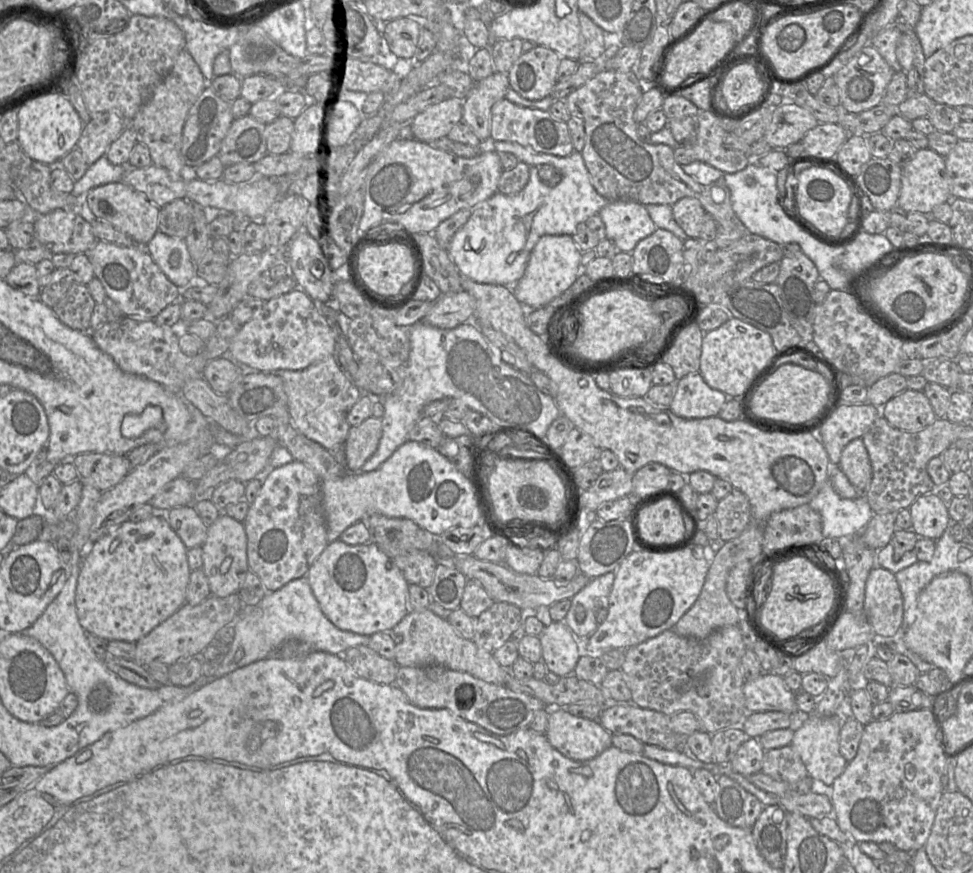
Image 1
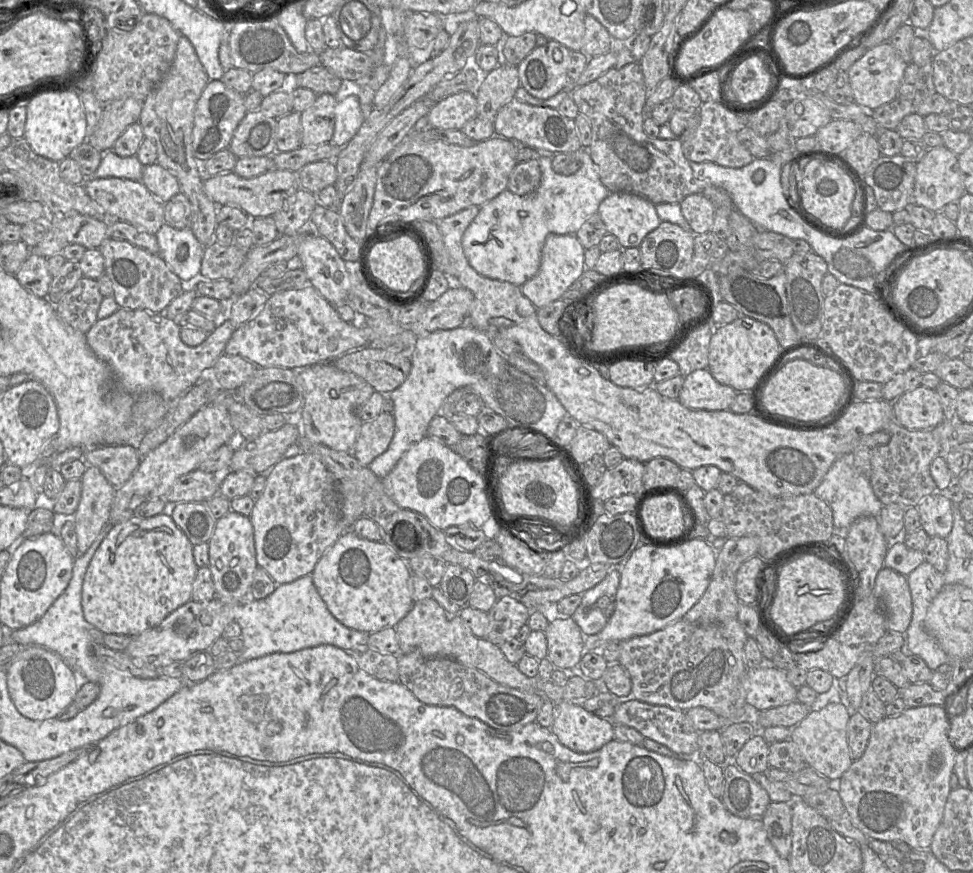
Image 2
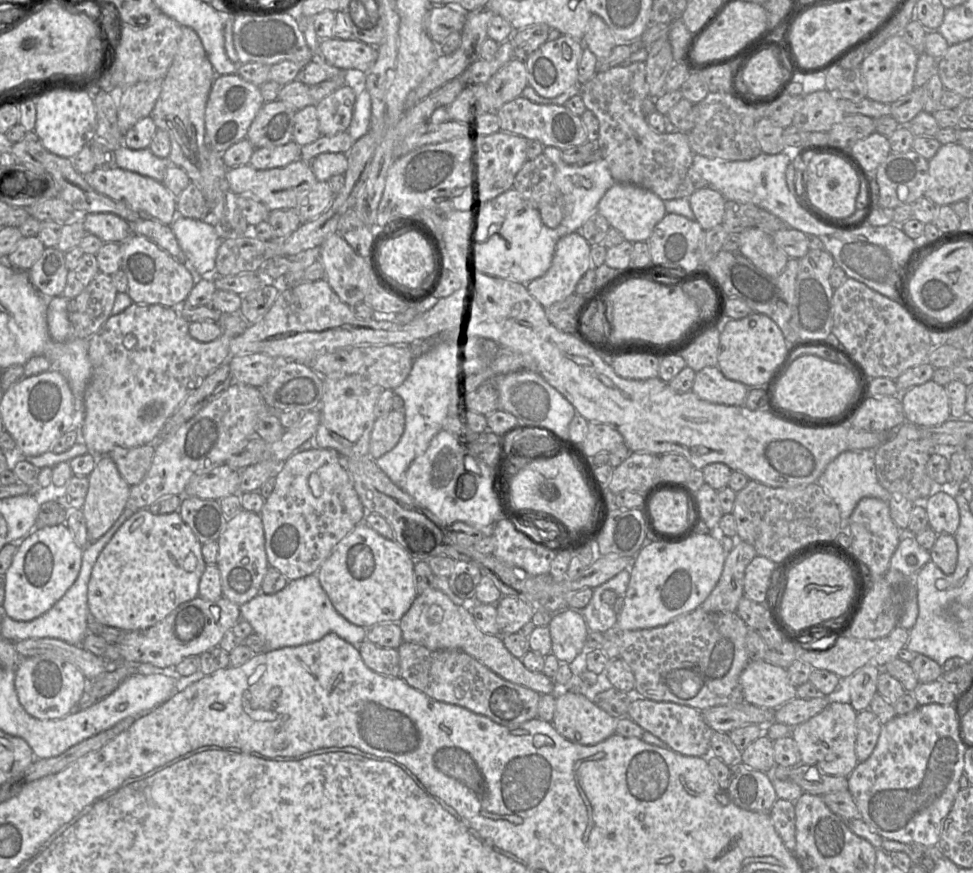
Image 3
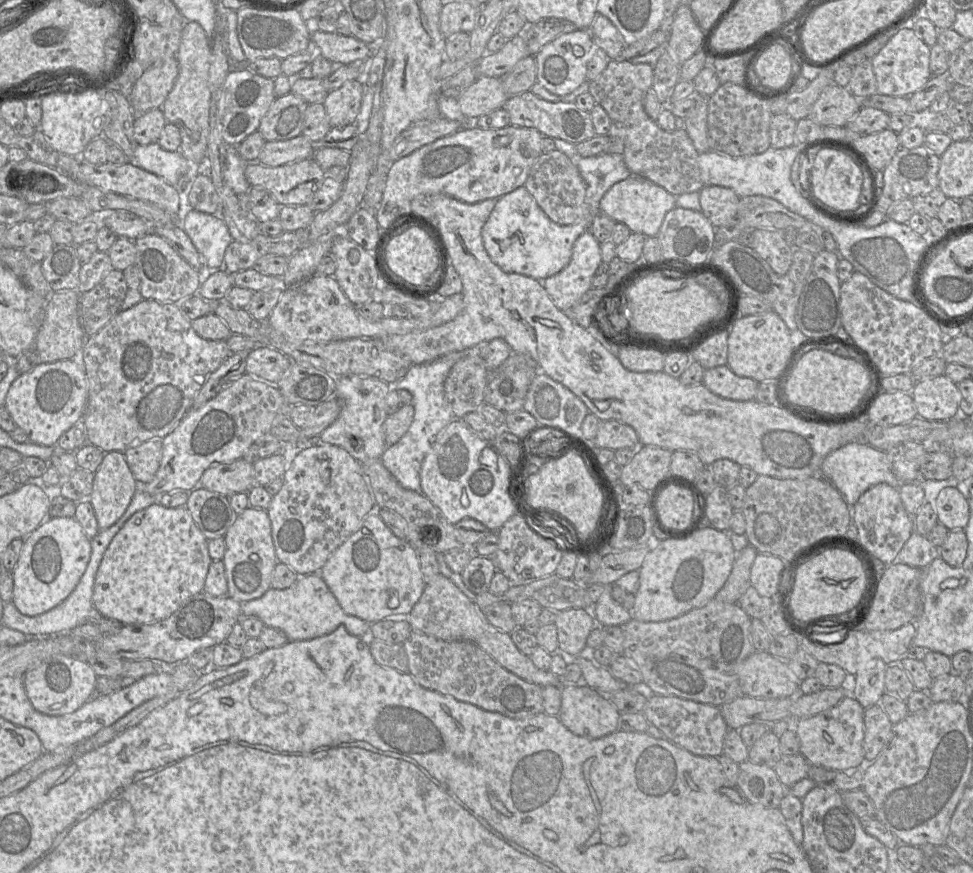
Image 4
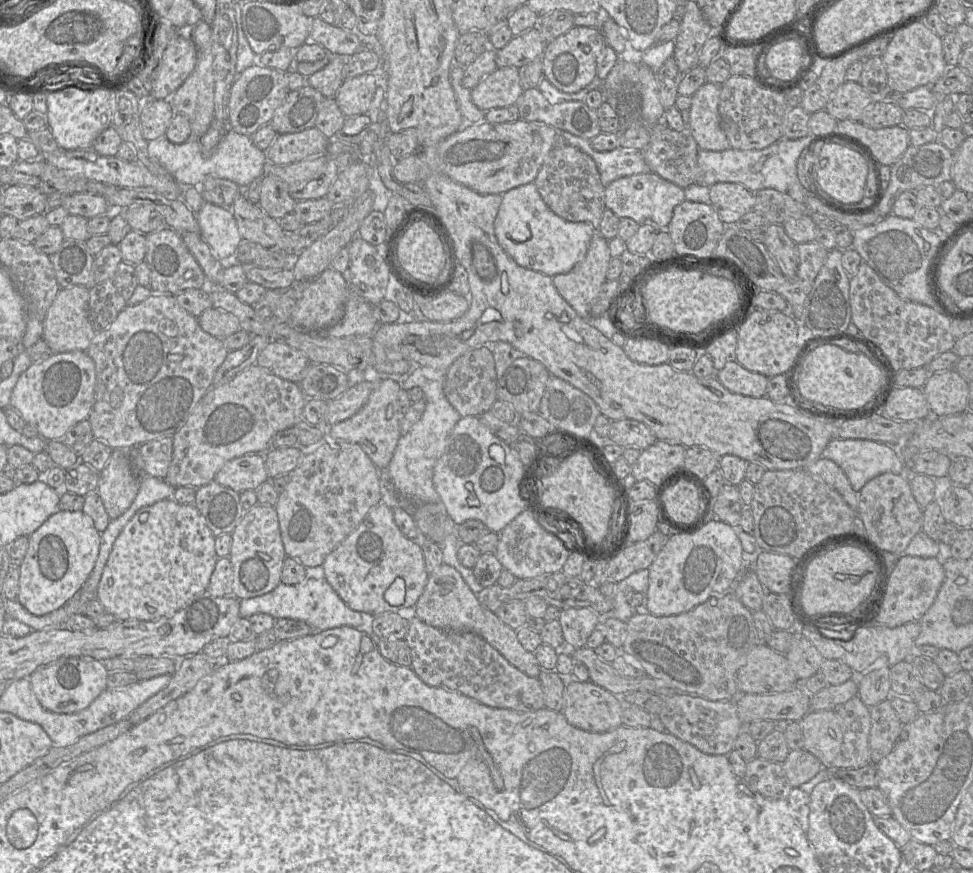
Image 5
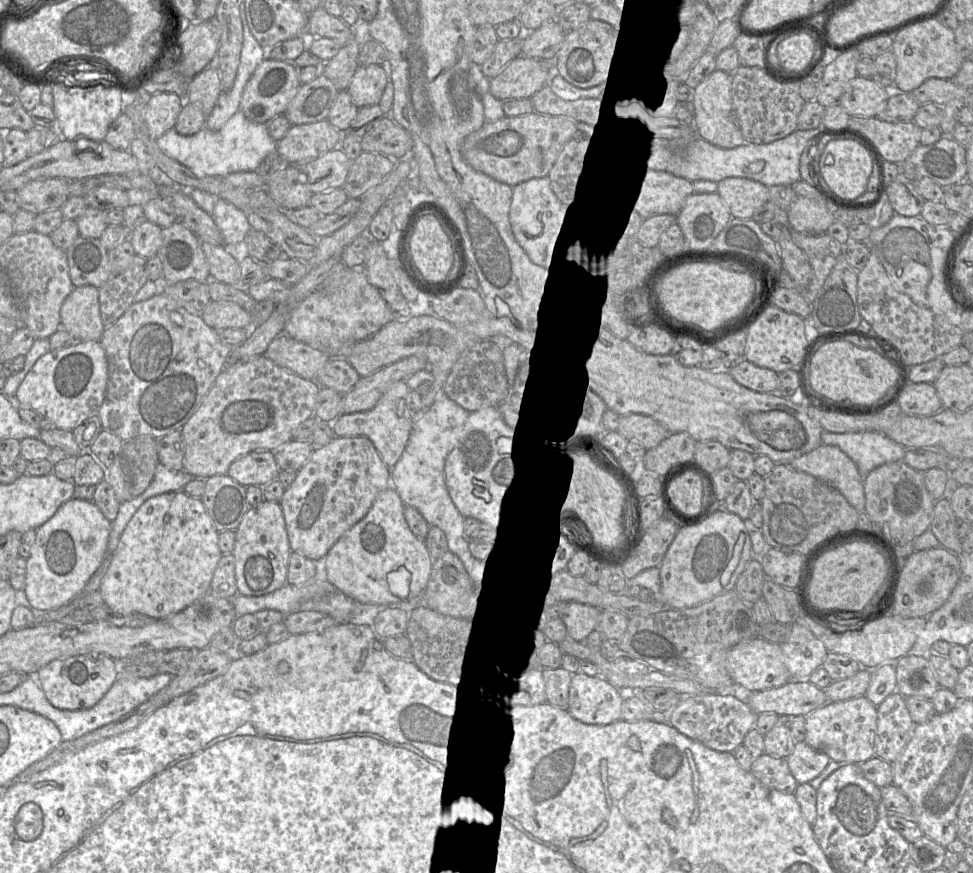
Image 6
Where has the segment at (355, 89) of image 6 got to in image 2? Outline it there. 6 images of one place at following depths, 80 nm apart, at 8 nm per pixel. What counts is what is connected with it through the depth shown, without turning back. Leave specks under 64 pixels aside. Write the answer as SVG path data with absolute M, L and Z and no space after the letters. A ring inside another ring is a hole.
M322 94L301 112L302 145L316 146L329 142L335 127L336 96Z

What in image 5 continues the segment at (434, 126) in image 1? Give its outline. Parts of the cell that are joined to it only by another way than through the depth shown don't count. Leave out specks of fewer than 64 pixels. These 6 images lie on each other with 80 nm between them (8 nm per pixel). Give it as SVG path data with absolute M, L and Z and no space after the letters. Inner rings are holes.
M497 68L471 91L471 100L482 111L514 105L524 92L519 68Z

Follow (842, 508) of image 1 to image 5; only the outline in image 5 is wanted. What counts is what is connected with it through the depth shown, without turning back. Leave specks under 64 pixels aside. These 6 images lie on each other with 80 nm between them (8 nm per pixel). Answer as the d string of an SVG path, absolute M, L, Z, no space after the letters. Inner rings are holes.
M833 439L822 451L821 457L835 462L844 471L852 488L857 492L860 492L867 482L881 474L906 473L901 449L872 440Z

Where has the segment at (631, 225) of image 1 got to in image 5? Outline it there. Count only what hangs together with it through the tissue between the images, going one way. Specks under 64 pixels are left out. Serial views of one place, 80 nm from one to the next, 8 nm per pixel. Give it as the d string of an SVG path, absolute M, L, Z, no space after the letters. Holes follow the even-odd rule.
M653 172L634 174L612 181L605 187L605 207L619 218L632 218L639 225L653 223L659 230L667 230L674 209L685 200L684 189Z

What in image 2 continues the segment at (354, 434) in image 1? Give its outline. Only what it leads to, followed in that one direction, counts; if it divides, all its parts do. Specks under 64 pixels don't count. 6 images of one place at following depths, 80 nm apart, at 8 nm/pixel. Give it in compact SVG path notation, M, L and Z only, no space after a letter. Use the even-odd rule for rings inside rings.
M381 413L375 419L362 424L352 454L361 464L369 466L388 449L394 433L393 414Z

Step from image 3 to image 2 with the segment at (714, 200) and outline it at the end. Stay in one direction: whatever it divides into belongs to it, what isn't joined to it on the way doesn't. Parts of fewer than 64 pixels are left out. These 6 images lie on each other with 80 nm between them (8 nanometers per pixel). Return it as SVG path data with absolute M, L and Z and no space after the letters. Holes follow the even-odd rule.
M691 194L680 202L681 212L694 234L705 234L714 221L715 207L701 194Z

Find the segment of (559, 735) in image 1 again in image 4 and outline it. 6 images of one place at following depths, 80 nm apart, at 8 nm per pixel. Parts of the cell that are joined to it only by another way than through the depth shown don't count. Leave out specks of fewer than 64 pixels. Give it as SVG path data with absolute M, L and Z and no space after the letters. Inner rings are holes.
M584 682L564 684L561 688L561 709L558 715L562 724L572 733L590 739L599 739L618 730L620 713L608 697L587 686Z

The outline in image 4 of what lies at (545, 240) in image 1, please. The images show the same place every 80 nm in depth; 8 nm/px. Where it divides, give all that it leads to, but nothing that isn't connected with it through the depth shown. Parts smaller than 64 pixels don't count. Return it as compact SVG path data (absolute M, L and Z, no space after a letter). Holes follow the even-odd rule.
M586 230L575 241L569 263L558 273L542 280L557 308L570 309L591 288L593 276L602 263L600 243Z

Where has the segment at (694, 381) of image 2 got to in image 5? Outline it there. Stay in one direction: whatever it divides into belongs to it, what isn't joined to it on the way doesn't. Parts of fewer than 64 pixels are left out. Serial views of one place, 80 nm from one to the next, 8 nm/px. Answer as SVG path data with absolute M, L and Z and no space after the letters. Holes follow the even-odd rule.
M736 361L727 363L715 377L732 393L754 398L765 396L768 378L746 370Z

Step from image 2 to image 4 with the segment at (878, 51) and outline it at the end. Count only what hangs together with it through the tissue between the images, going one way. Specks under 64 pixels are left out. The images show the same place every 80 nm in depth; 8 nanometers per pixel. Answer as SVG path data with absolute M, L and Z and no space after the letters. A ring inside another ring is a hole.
M910 26L899 29L886 45L871 59L877 83L877 94L910 96L932 77L930 71L931 47L924 43Z

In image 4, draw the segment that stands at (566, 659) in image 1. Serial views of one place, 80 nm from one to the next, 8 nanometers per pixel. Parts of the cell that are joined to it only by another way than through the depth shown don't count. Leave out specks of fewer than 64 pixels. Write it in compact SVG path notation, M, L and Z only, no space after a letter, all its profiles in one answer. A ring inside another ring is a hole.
M571 608L559 611L555 625L559 649L577 657L586 647L590 632L597 626L592 609Z

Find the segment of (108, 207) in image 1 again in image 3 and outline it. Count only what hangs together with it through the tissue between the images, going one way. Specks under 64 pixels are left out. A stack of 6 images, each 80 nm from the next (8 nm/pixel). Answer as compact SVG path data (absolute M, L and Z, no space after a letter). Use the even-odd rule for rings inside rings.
M121 168L97 169L85 174L85 181L98 193L113 200L120 201L141 215L156 219L169 225L178 217L176 195L169 191L161 182Z

